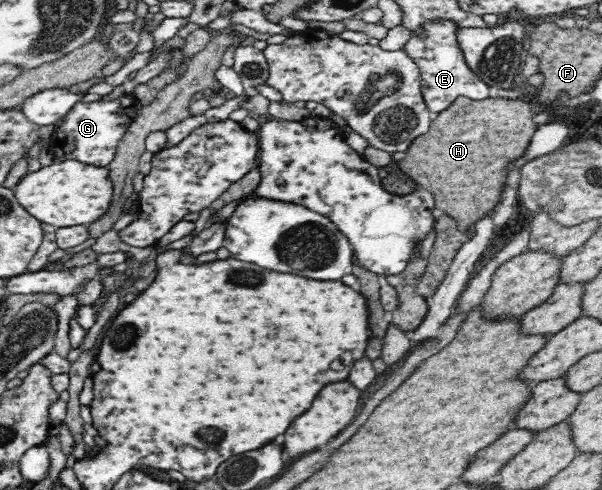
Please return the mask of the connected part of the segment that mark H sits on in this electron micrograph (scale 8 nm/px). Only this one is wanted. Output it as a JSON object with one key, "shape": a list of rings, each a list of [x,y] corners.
{"shape":[[[459,97],[452,102],[448,110],[435,114],[430,122],[428,134],[422,138],[418,136],[410,147],[405,151],[408,158],[399,162],[401,170],[408,176],[416,178],[422,188],[430,190],[436,200],[436,208],[444,210],[448,216],[456,218],[460,230],[472,230],[476,220],[486,216],[500,200],[502,186],[504,186],[504,174],[508,162],[518,158],[524,148],[528,146],[534,130],[538,128],[532,122],[532,110],[526,102],[520,99],[510,100],[508,98],[486,98],[484,100],[471,100],[470,98]]]}

